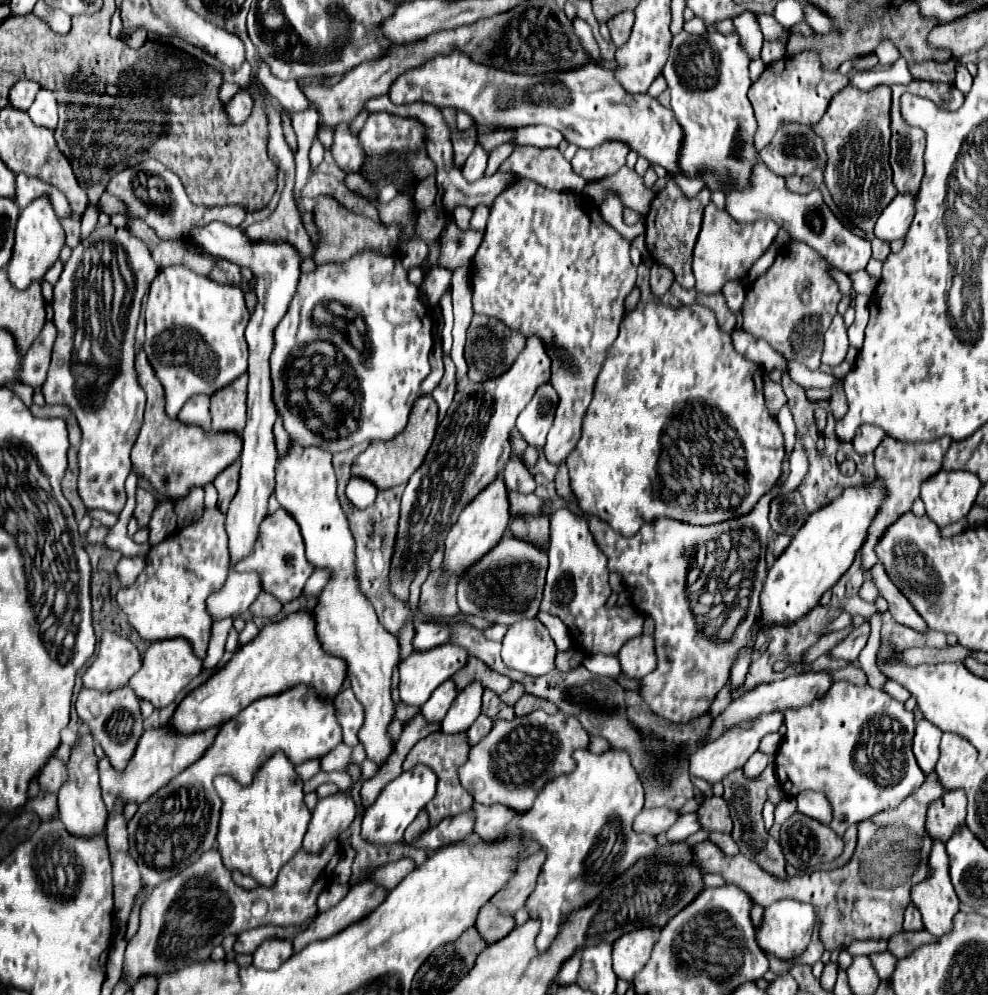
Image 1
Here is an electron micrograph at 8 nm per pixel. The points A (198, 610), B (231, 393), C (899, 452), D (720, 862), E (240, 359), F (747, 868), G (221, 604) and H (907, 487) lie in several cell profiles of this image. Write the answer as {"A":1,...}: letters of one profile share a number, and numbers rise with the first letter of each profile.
{"A":1,"B":2,"C":3,"D":4,"E":5,"F":4,"G":6,"H":3}

